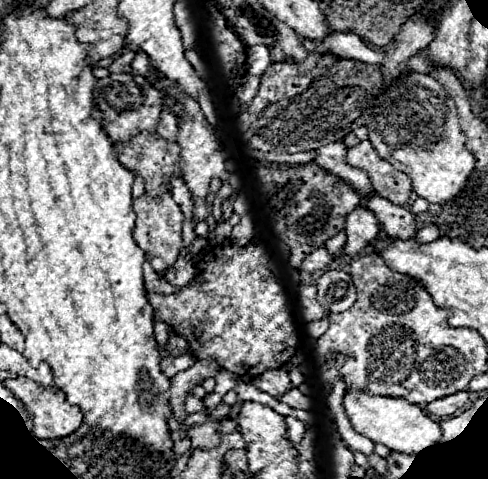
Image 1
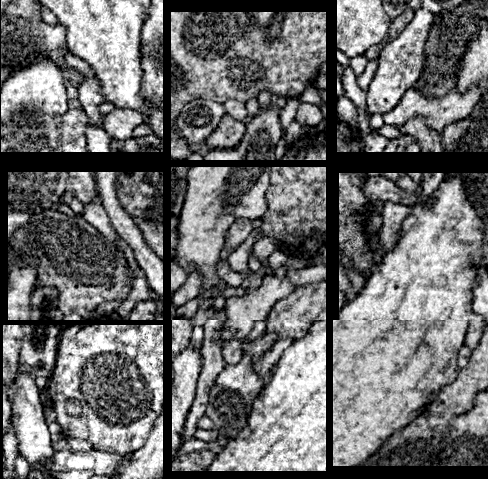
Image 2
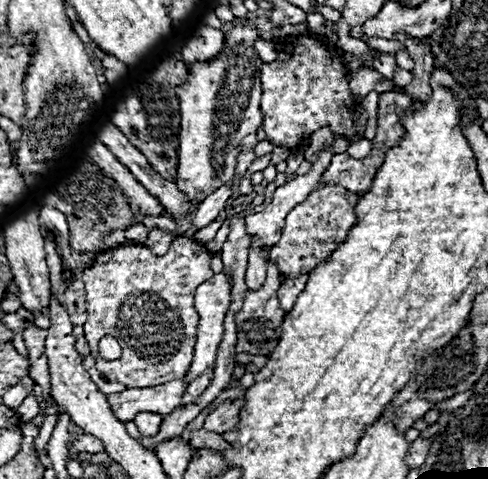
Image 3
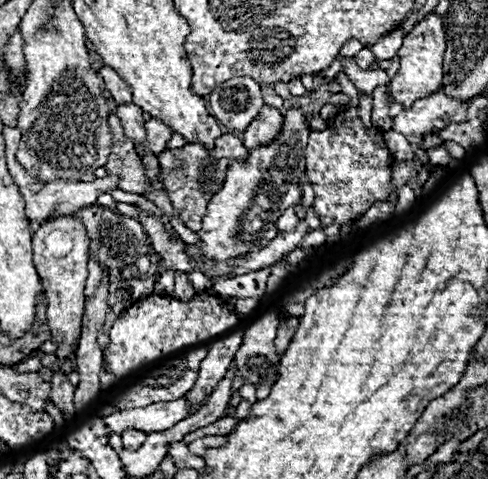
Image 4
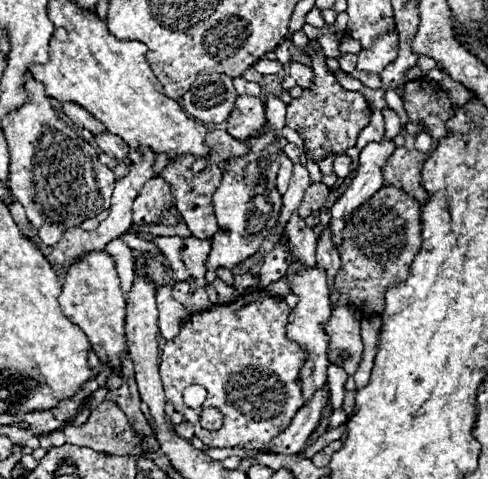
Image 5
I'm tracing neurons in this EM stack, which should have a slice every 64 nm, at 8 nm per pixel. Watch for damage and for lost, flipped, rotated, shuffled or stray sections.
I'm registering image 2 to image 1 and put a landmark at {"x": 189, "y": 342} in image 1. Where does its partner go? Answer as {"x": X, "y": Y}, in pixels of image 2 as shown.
{"x": 370, "y": 217}

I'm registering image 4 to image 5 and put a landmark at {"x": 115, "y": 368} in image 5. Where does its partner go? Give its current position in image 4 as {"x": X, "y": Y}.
{"x": 62, "y": 334}

